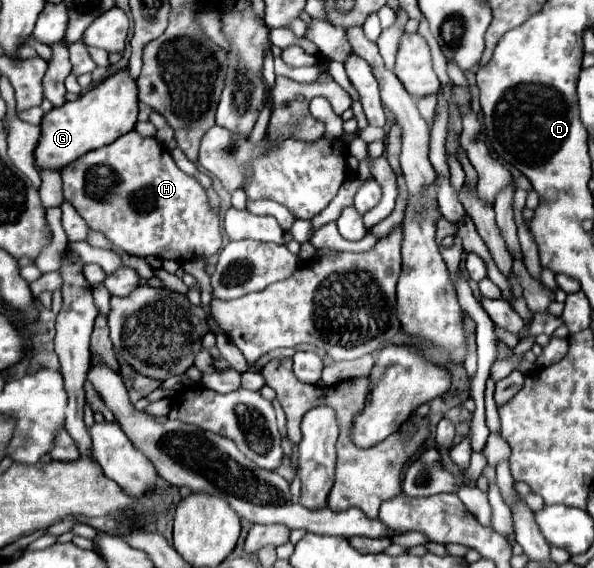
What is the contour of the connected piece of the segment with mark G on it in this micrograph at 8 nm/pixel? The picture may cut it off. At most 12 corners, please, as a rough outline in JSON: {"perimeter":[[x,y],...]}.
{"perimeter":[[128,69],[48,111],[34,151],[62,169],[130,133],[138,85]]}

